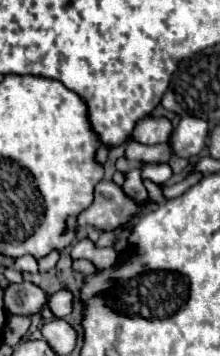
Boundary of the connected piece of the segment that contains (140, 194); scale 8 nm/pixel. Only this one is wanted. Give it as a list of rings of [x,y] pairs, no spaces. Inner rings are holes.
[[[132,169],[126,173],[126,183],[122,187],[134,201],[146,201],[148,199],[148,193],[146,193],[146,187],[142,183],[142,177],[140,177],[140,169]]]

